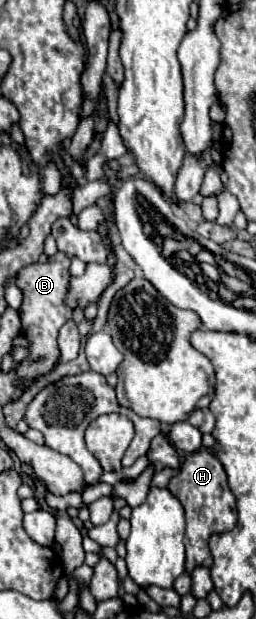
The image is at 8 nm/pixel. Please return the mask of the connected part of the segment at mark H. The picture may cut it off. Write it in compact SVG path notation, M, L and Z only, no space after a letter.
M199 449L191 453L183 465L179 467L179 473L171 477L167 489L181 501L185 509L187 519L187 533L185 533L185 549L187 549L187 563L185 569L193 571L195 567L211 567L213 557L209 549L209 539L215 533L231 531L237 525L237 507L235 497L227 485L227 475L219 459L207 451Z

